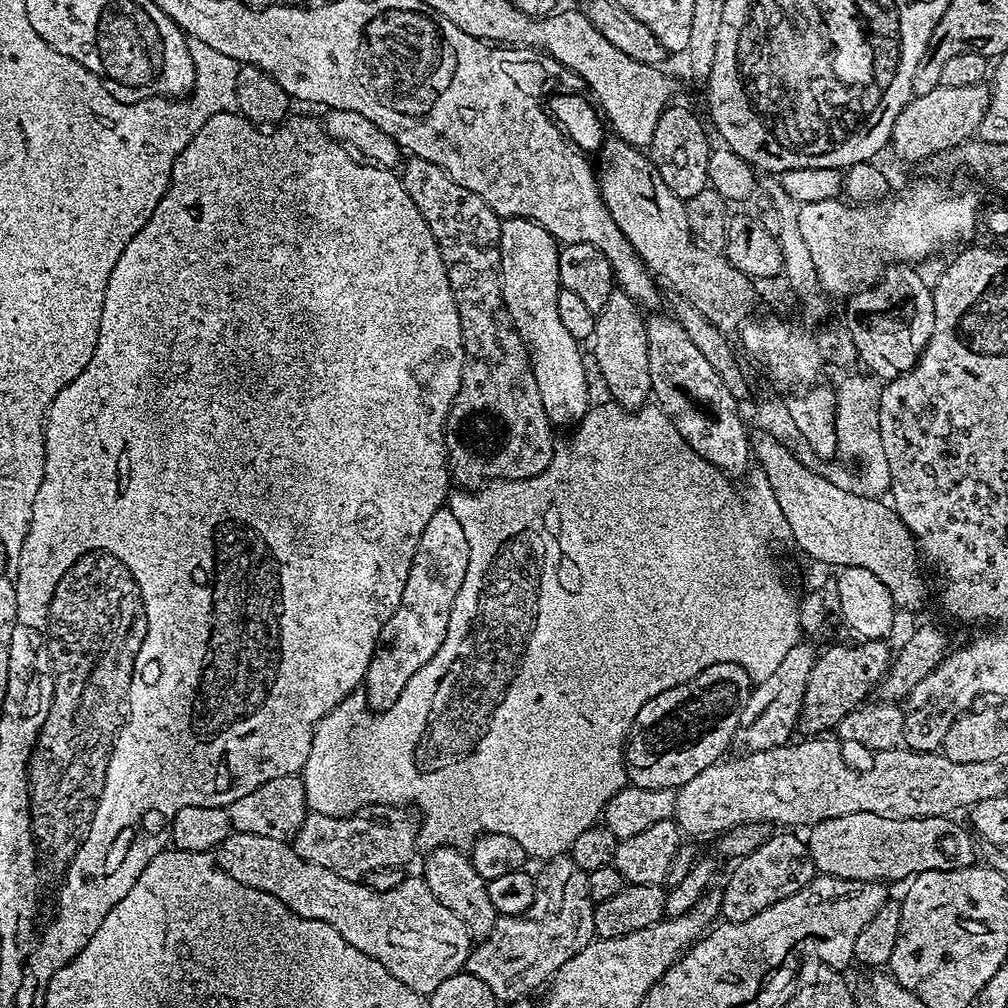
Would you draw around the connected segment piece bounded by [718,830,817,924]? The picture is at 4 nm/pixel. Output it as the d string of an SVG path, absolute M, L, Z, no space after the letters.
M780 830L777 836L769 835L764 844L749 856L735 861L736 869L724 884L724 893L719 893L719 915L729 924L746 922L754 914L762 914L774 902L792 896L802 890L817 875L816 864L808 852L808 845L795 836L795 831Z

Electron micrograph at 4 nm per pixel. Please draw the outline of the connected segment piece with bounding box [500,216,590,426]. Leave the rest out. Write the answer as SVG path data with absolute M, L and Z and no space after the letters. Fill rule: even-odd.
M510 216L500 221L500 285L504 308L516 326L516 333L528 347L528 355L535 367L532 369L542 394L542 406L548 422L579 425L588 412L588 372L580 361L578 342L566 334L566 326L558 319L558 294L560 275L558 258L561 245L538 222L521 216ZM556 364L572 364L572 368L556 368Z

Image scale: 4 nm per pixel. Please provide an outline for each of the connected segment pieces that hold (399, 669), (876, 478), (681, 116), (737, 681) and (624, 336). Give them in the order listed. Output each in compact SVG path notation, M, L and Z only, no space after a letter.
M451 507L440 508L431 515L430 522L426 522L426 530L422 530L422 538L418 542L410 574L406 578L406 590L402 590L402 602L398 610L394 610L386 626L382 626L382 634L378 634L376 649L370 658L370 666L366 670L362 685L369 709L383 710L396 705L410 678L414 678L414 674L418 674L418 670L438 654L450 626L450 610L454 606L454 598L458 598L458 590L462 590L469 562L470 544L466 542L466 530L462 530L462 522L454 518Z
M864 374L862 378L848 378L835 385L836 393L836 443L839 455L856 460L860 467L860 477L854 484L855 491L880 498L890 489L890 466L886 466L886 454L882 450L880 437L880 394L882 384L879 379Z
M668 106L658 118L653 140L650 145L650 159L658 179L666 182L678 199L687 201L702 189L709 187L708 158L710 145L704 137L695 114L688 108Z
M737 664L708 669L682 686L674 686L646 702L642 718L632 723L624 742L624 771L637 788L678 790L690 778L717 763L733 743L740 712L754 682Z
M614 290L606 302L606 306L597 315L596 330L592 334L591 343L596 344L596 368L608 387L613 401L625 410L639 410L649 403L652 395L650 386L650 366L646 359L646 320L640 317L641 309L633 303L625 292Z

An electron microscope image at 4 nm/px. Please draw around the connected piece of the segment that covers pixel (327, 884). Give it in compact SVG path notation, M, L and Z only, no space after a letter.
M235 831L219 845L219 852L218 867L221 872L242 882L242 886L257 888L259 892L278 898L278 902L282 902L302 918L321 920L334 926L334 930L338 930L338 934L342 934L342 938L346 938L350 946L382 962L382 966L386 966L386 970L390 970L390 974L398 978L398 982L402 982L420 996L431 996L434 990L438 990L438 986L442 986L442 982L446 982L446 978L450 978L467 965L468 954L474 941L468 935L462 918L458 918L458 914L452 913L451 910L446 910L446 906L442 906L442 902L434 898L423 875L409 875L394 890L375 892L368 888L367 883L347 880L334 874L334 870L326 870L326 866L314 866L314 862L306 862L292 849L291 843L283 839L258 837Z

